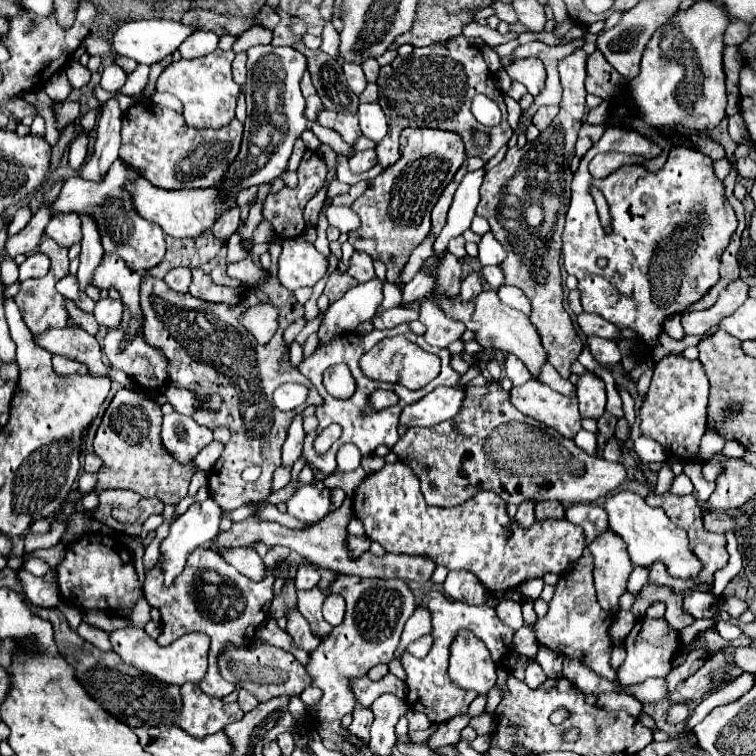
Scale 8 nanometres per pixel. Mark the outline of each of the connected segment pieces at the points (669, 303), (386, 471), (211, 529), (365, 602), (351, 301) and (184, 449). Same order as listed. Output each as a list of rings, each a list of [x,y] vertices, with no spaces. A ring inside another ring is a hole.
[[[624,88],[612,98],[612,112],[606,124],[602,138],[584,154],[578,172],[572,180],[572,200],[566,212],[566,226],[562,234],[562,260],[568,274],[578,278],[578,290],[582,292],[584,312],[594,312],[616,324],[618,328],[632,328],[640,332],[642,346],[652,346],[656,336],[662,332],[662,320],[672,316],[674,312],[686,310],[690,304],[700,300],[718,280],[720,280],[720,260],[730,244],[734,230],[738,228],[738,220],[734,208],[730,206],[724,194],[724,182],[714,174],[714,160],[700,150],[674,146],[670,148],[668,162],[658,174],[650,174],[642,164],[626,164],[614,170],[610,176],[598,180],[588,172],[588,162],[600,152],[624,152],[628,156],[642,156],[650,160],[662,152],[662,148],[642,132],[634,130],[630,122],[638,116],[638,108],[630,90]],[[588,186],[598,186],[606,196],[610,206],[612,230],[604,232],[594,198],[588,192]],[[600,256],[608,258],[606,268],[598,268],[596,260]]]
[[[402,462],[386,464],[364,478],[354,492],[354,516],[362,520],[366,536],[380,542],[386,552],[422,554],[448,570],[470,570],[492,594],[546,572],[560,574],[586,548],[584,530],[568,520],[534,522],[530,530],[522,530],[508,518],[504,500],[492,492],[480,492],[456,508],[430,506],[422,496],[420,480]]]
[[[208,498],[204,502],[194,502],[182,516],[178,516],[170,524],[168,536],[160,542],[160,558],[164,560],[162,562],[162,574],[164,574],[164,580],[168,584],[172,584],[174,578],[184,570],[184,566],[186,566],[188,556],[192,554],[192,550],[196,550],[198,546],[202,546],[202,544],[206,544],[206,542],[210,542],[210,540],[216,538],[220,516],[222,516],[220,506],[212,498]]]
[[[338,574],[336,580],[330,582],[328,592],[344,596],[348,616],[344,616],[344,622],[336,626],[314,652],[310,652],[306,670],[312,678],[312,686],[318,686],[323,692],[315,718],[317,721],[332,722],[350,714],[354,708],[356,700],[350,680],[364,676],[376,664],[392,662],[404,624],[416,608],[416,598],[402,578],[384,580],[360,578],[352,574]]]
[[[378,278],[350,288],[340,300],[328,306],[318,328],[318,342],[328,344],[338,336],[356,330],[364,320],[372,320],[380,300],[382,282]]]
[[[166,414],[162,424],[162,442],[182,458],[182,462],[190,462],[196,454],[212,442],[212,430],[208,426],[200,426],[194,418],[182,414]]]

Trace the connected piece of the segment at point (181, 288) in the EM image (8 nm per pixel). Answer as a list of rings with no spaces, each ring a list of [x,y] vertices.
[[[174,268],[166,274],[164,282],[176,292],[186,292],[190,286],[190,276],[192,276],[190,268]]]

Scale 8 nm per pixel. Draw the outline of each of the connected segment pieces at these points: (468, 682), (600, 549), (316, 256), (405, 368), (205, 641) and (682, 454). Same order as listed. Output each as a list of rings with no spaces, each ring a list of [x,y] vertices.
[[[472,632],[458,634],[450,650],[448,676],[454,684],[476,694],[488,694],[496,684],[496,664],[492,662],[488,648]]]
[[[604,530],[594,542],[588,546],[594,558],[594,582],[598,592],[598,602],[604,610],[616,612],[618,598],[626,590],[628,576],[632,572],[632,562],[628,558],[624,540],[612,530]]]
[[[302,236],[284,240],[284,250],[278,260],[278,280],[284,288],[314,286],[326,272],[326,258]]]
[[[388,336],[384,340],[380,340],[362,360],[360,366],[364,368],[366,374],[370,374],[370,378],[376,380],[384,380],[384,382],[398,382],[410,390],[418,390],[424,384],[428,384],[440,370],[436,370],[436,362],[440,362],[438,356],[424,352],[420,346],[408,342],[406,338],[398,338],[398,336]]]
[[[128,626],[128,628],[120,628],[120,630],[114,630],[110,634],[110,642],[112,642],[112,648],[114,652],[130,666],[146,672],[146,674],[152,674],[156,676],[160,682],[166,682],[166,684],[186,684],[186,682],[194,682],[198,684],[204,674],[206,674],[208,667],[208,650],[210,647],[210,638],[202,632],[190,632],[190,634],[184,634],[182,638],[178,638],[176,642],[172,642],[170,646],[160,646],[154,638],[150,638],[142,628],[134,628],[134,626]]]
[[[668,354],[654,366],[648,396],[640,408],[640,430],[660,442],[668,454],[678,456],[682,462],[700,460],[700,438],[706,432],[710,384],[700,360],[688,360],[682,354]]]

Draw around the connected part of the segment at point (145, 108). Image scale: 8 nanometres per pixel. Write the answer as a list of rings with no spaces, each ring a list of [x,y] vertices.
[[[134,104],[122,120],[122,146],[120,158],[132,168],[140,170],[146,180],[160,188],[210,188],[218,186],[230,164],[236,160],[242,140],[242,124],[232,120],[220,130],[192,130],[186,126],[184,116],[158,108],[156,104]]]

